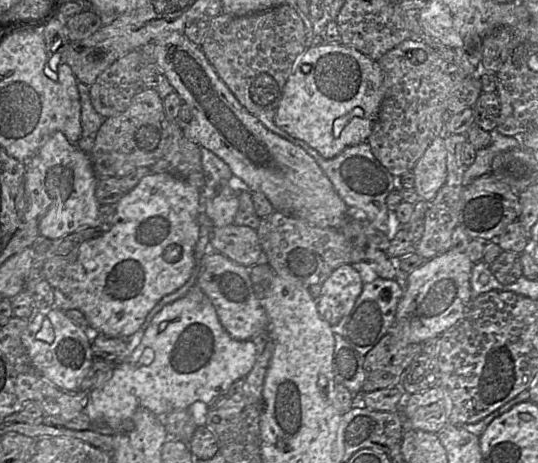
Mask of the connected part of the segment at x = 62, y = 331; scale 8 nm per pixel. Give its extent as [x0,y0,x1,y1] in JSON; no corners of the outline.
[22,307,94,392]

